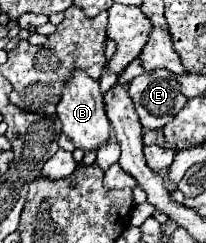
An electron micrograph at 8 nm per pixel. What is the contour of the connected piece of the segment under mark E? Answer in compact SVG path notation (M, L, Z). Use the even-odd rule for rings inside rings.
M166 67L144 71L132 79L128 91L144 129L164 127L188 101L188 97L180 93L178 77Z

